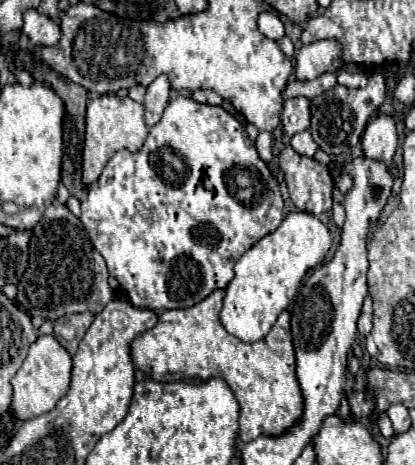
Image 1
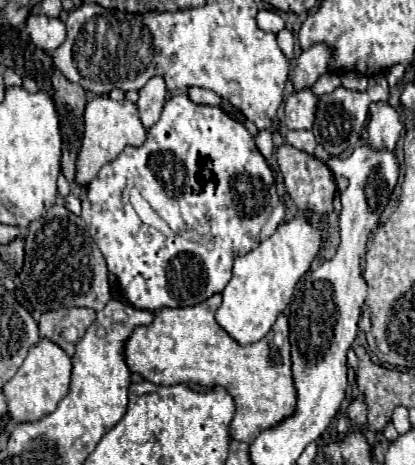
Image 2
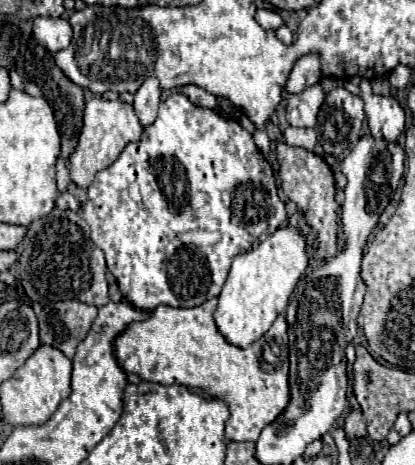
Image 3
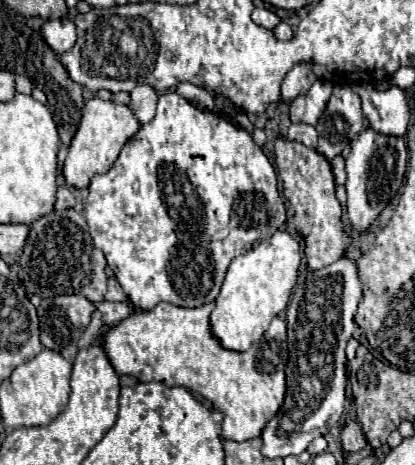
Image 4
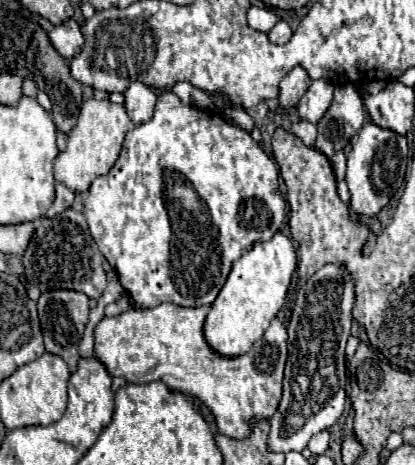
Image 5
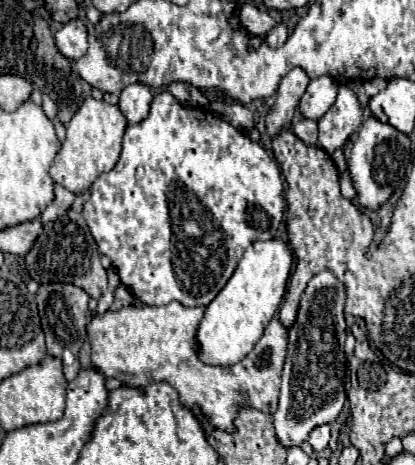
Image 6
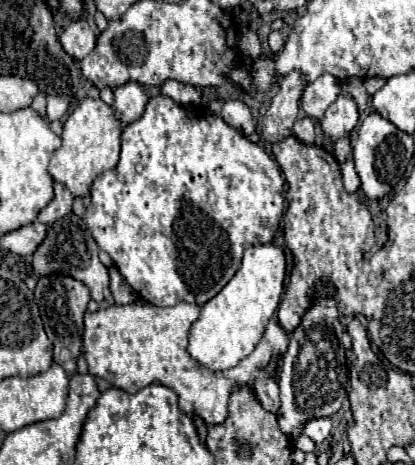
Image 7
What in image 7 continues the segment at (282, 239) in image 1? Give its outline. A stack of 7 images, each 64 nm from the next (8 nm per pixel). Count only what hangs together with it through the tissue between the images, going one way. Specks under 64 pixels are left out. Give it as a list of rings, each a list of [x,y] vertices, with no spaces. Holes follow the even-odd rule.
[[[256,244],[244,250],[242,264],[234,278],[202,306],[200,318],[192,324],[188,354],[210,370],[228,370],[244,360],[260,342],[268,320],[278,310],[284,294],[286,254],[280,246]]]

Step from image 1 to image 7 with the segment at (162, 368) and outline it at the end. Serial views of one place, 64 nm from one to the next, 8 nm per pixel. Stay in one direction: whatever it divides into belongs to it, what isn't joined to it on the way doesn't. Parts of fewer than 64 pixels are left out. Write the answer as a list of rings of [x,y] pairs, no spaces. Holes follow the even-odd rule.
[[[178,302],[178,304],[168,306],[168,308],[158,308],[158,306],[152,306],[152,304],[110,306],[106,310],[96,310],[94,314],[86,314],[86,320],[84,320],[84,352],[86,352],[86,362],[88,362],[90,374],[94,374],[96,378],[110,380],[116,388],[122,388],[126,392],[138,392],[144,386],[156,384],[156,382],[170,386],[178,394],[180,408],[186,414],[198,414],[206,424],[222,424],[228,418],[230,394],[236,388],[242,388],[242,386],[246,386],[256,396],[256,400],[262,404],[264,410],[276,414],[278,408],[280,408],[278,384],[276,384],[276,376],[268,374],[266,368],[272,364],[274,358],[282,356],[284,348],[288,348],[288,334],[284,332],[284,328],[280,328],[278,320],[272,318],[268,322],[268,328],[266,328],[262,340],[258,342],[258,346],[254,348],[254,352],[250,356],[246,356],[238,366],[234,366],[232,370],[214,372],[210,368],[204,368],[200,362],[196,362],[186,350],[190,328],[198,320],[198,316],[200,316],[200,308],[196,304],[186,304],[186,302]]]

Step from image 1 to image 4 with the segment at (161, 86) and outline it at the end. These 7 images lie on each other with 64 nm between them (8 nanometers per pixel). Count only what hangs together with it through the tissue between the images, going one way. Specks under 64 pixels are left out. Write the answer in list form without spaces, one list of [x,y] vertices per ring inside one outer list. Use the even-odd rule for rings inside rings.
[[[138,84],[130,92],[130,108],[140,124],[148,124],[152,120],[152,116],[156,114],[156,102],[158,92],[150,84]]]

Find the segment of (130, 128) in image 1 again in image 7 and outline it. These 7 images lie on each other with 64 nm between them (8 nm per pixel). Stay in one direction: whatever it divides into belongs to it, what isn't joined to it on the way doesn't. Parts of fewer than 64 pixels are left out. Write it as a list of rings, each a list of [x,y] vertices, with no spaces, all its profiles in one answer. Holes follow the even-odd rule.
[[[84,98],[64,120],[62,146],[54,152],[50,160],[50,176],[56,182],[64,184],[74,196],[86,196],[96,176],[106,170],[112,170],[118,164],[122,128],[124,124],[116,120],[112,106],[104,104],[102,100]]]

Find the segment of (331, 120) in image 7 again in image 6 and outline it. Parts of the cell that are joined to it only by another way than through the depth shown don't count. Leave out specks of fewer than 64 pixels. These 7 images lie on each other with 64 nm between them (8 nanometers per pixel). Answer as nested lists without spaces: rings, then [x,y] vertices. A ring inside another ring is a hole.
[[[348,86],[338,88],[336,102],[332,108],[318,120],[318,148],[324,148],[330,156],[334,150],[344,148],[348,138],[362,124],[362,106],[358,96]]]

